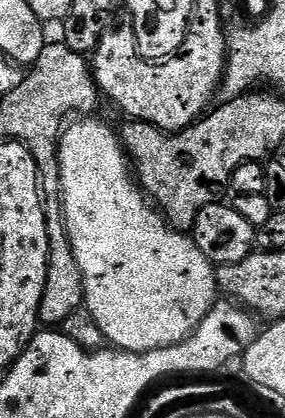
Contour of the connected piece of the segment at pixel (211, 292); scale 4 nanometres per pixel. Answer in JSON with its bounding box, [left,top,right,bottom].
[57,117,218,353]

